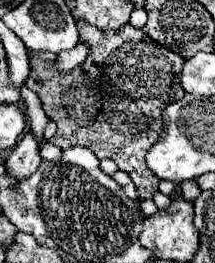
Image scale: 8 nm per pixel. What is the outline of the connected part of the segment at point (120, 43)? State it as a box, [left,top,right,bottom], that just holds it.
[26,24,184,200]

